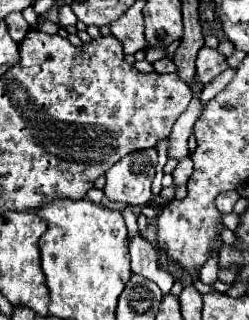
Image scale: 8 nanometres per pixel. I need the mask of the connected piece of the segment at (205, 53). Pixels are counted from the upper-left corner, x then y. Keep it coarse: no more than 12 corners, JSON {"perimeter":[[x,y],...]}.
{"perimeter":[[209,47],[197,55],[195,81],[209,85],[227,69],[227,59]]}

